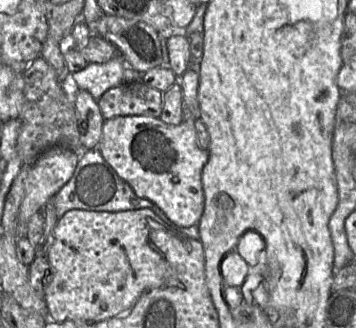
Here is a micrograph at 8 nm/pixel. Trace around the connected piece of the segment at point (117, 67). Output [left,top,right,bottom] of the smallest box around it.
[69,54,126,100]

